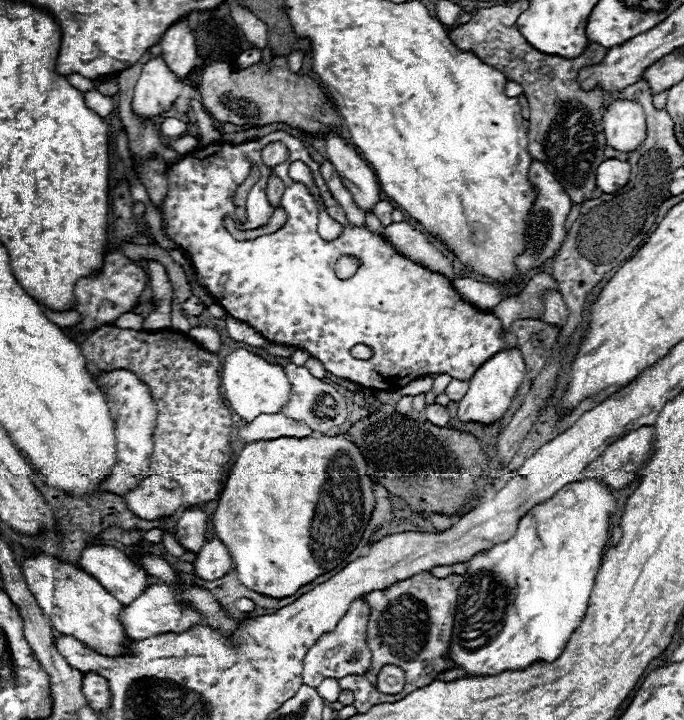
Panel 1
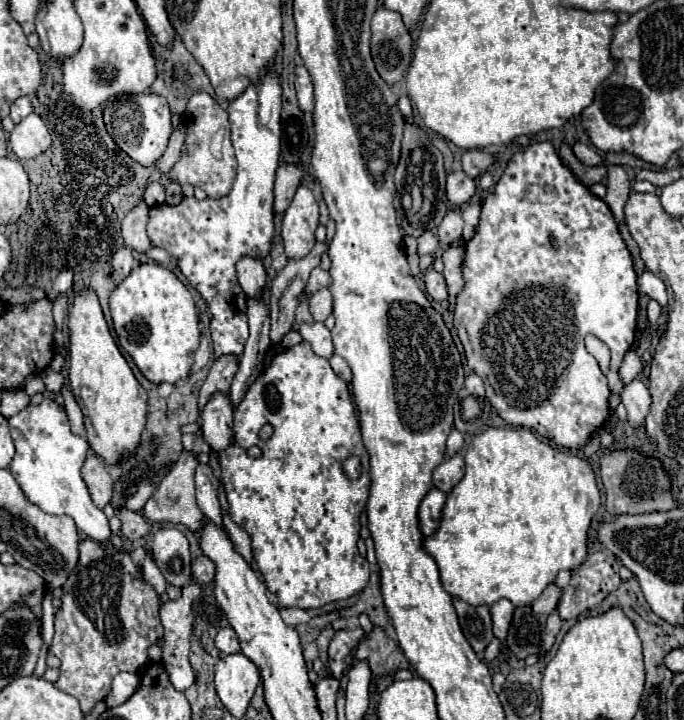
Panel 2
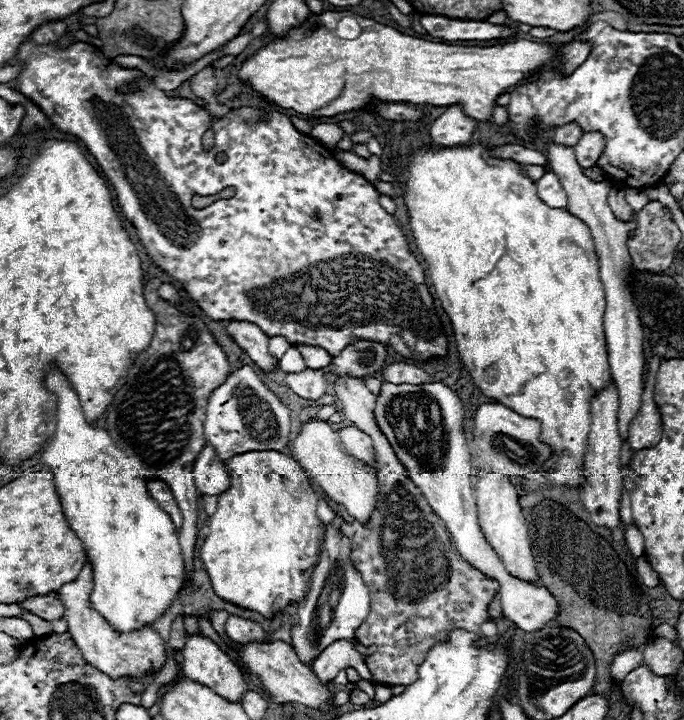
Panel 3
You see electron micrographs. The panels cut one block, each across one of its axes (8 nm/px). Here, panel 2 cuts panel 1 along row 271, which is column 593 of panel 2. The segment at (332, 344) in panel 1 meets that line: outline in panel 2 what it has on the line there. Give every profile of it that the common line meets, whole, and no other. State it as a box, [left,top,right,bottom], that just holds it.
[454,140,638,450]

